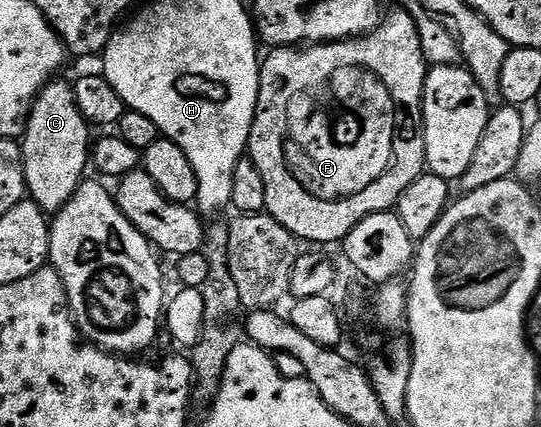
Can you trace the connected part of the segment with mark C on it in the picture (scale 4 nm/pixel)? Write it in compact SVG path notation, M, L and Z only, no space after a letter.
M51 81L39 92L29 119L25 122L25 133L20 140L25 166L25 190L28 198L34 199L47 213L56 213L71 201L86 178L85 167L91 163L91 124L79 113L75 93L67 82Z

